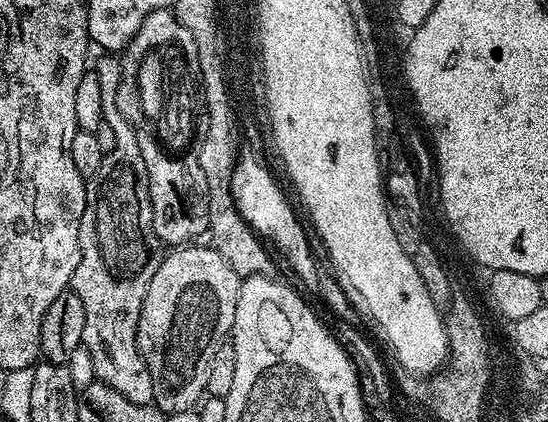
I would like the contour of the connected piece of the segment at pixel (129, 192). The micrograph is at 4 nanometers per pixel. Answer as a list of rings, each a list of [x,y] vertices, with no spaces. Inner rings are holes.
[[[103,56],[99,63],[93,66],[98,82],[101,84],[101,112],[103,120],[113,128],[113,136],[117,139],[117,144],[113,144],[113,152],[103,155],[101,168],[87,182],[87,203],[85,212],[81,216],[81,261],[77,263],[77,272],[73,272],[73,280],[70,289],[75,291],[77,296],[81,296],[81,304],[85,308],[85,332],[83,333],[83,345],[86,346],[89,356],[93,356],[93,368],[95,369],[96,379],[104,382],[109,388],[121,392],[125,400],[133,400],[133,404],[145,404],[150,406],[153,403],[153,376],[149,376],[149,368],[137,348],[137,320],[141,316],[141,304],[145,304],[145,292],[149,292],[149,280],[153,280],[153,275],[157,273],[157,268],[161,268],[165,257],[165,244],[153,232],[153,208],[151,207],[151,197],[149,196],[149,176],[145,172],[145,159],[141,157],[141,144],[139,143],[139,134],[136,127],[129,124],[121,116],[120,110],[117,109],[117,88],[121,84],[122,61],[115,56]]]

